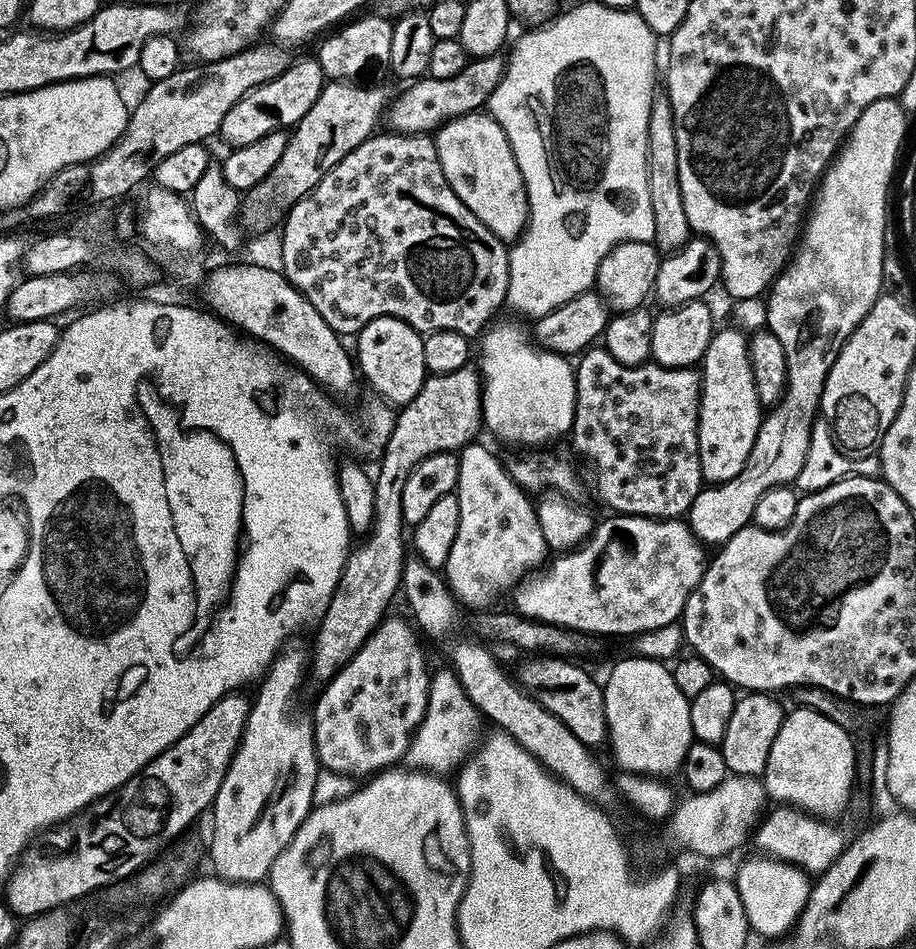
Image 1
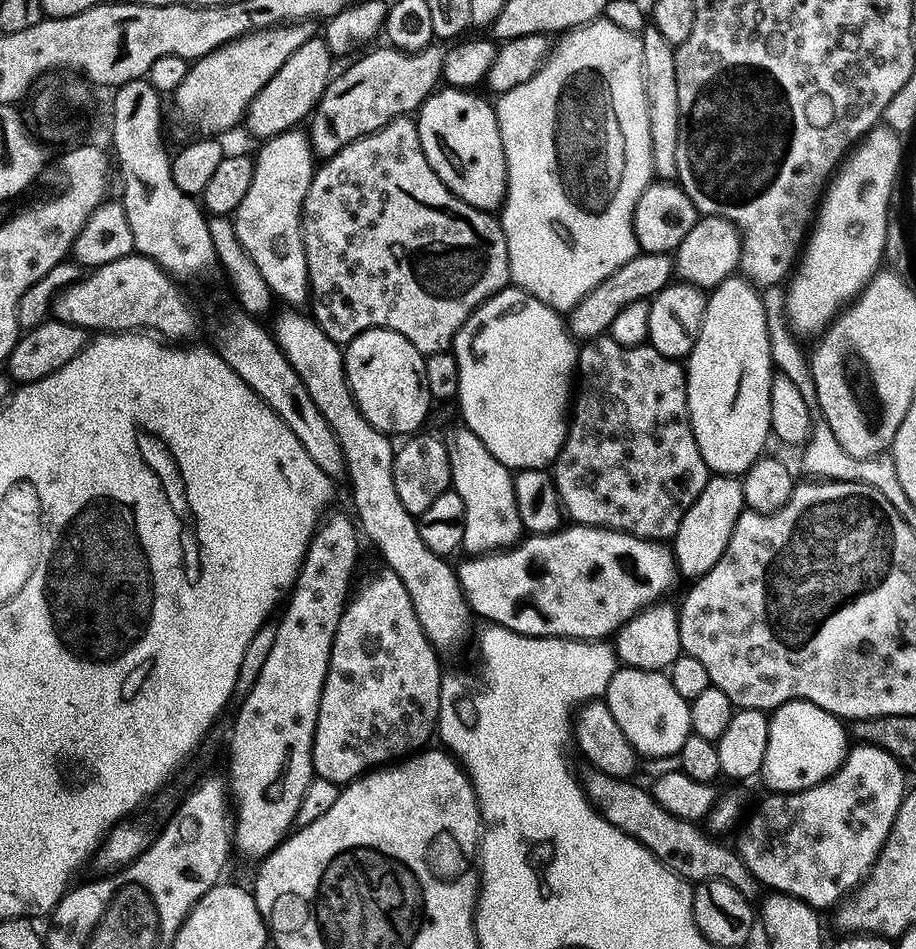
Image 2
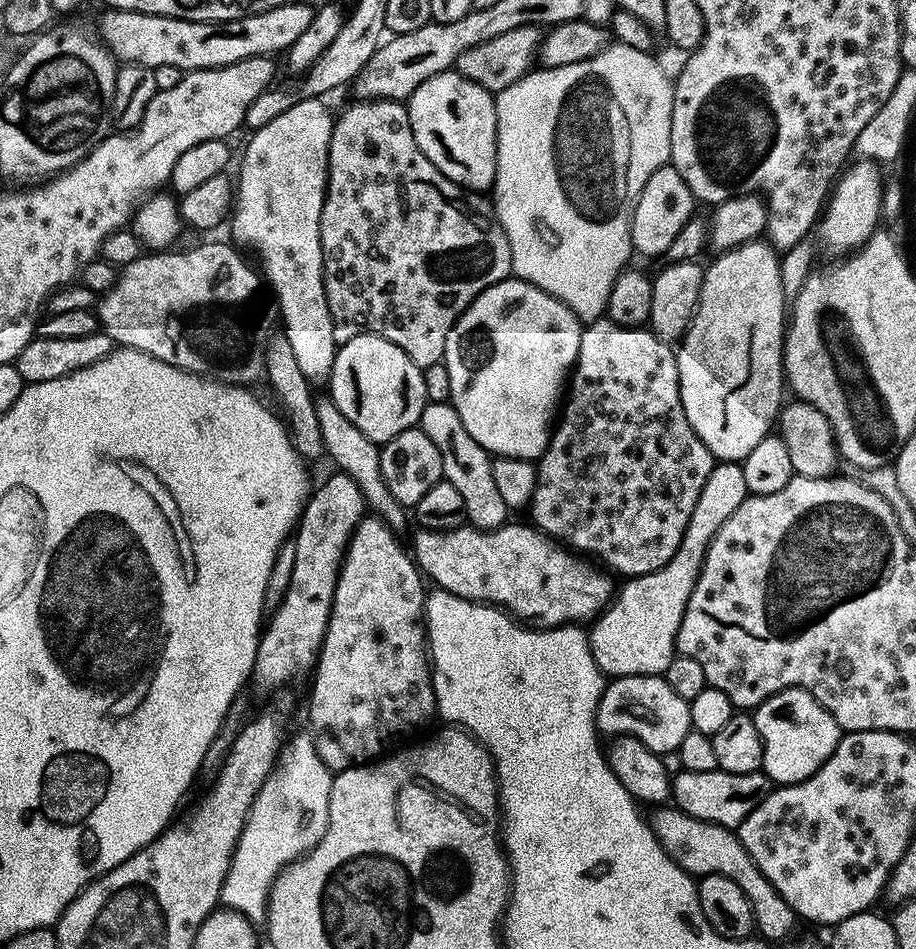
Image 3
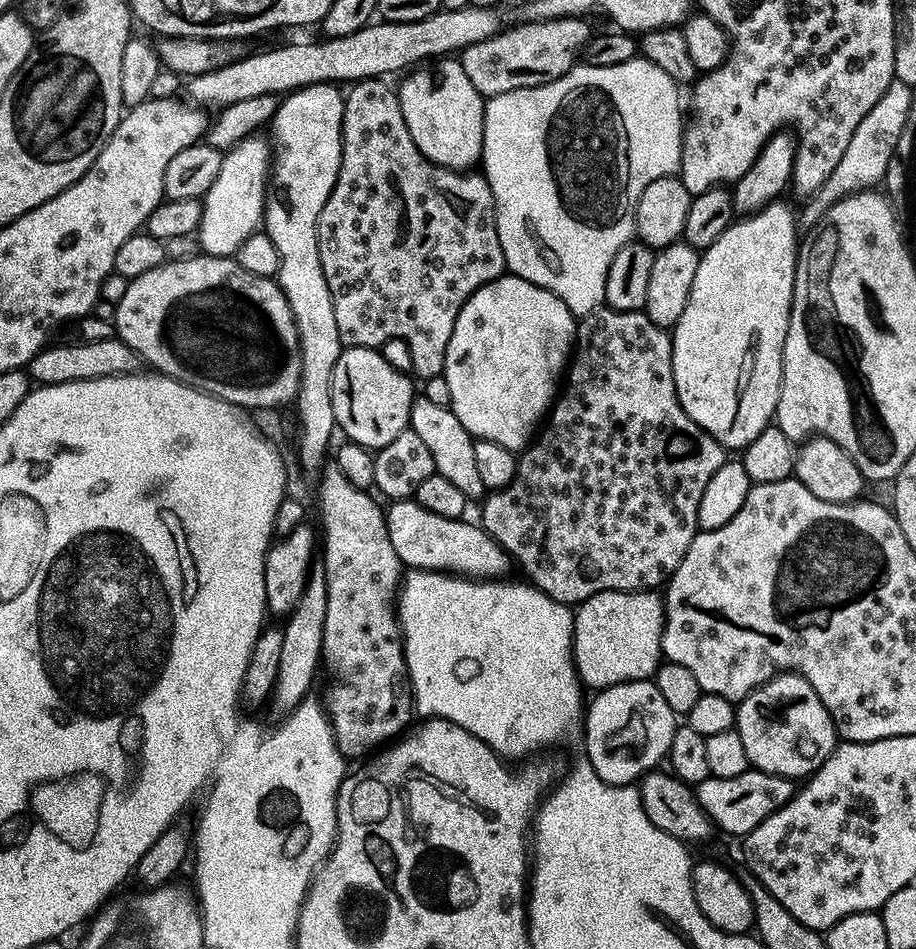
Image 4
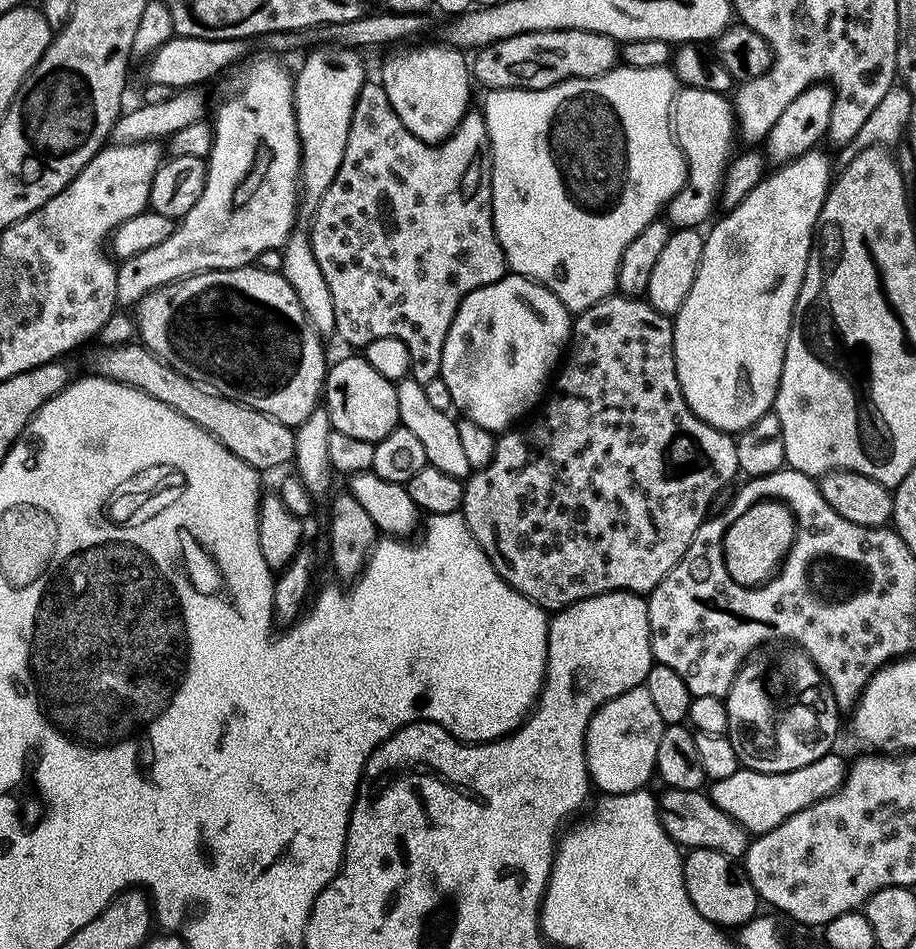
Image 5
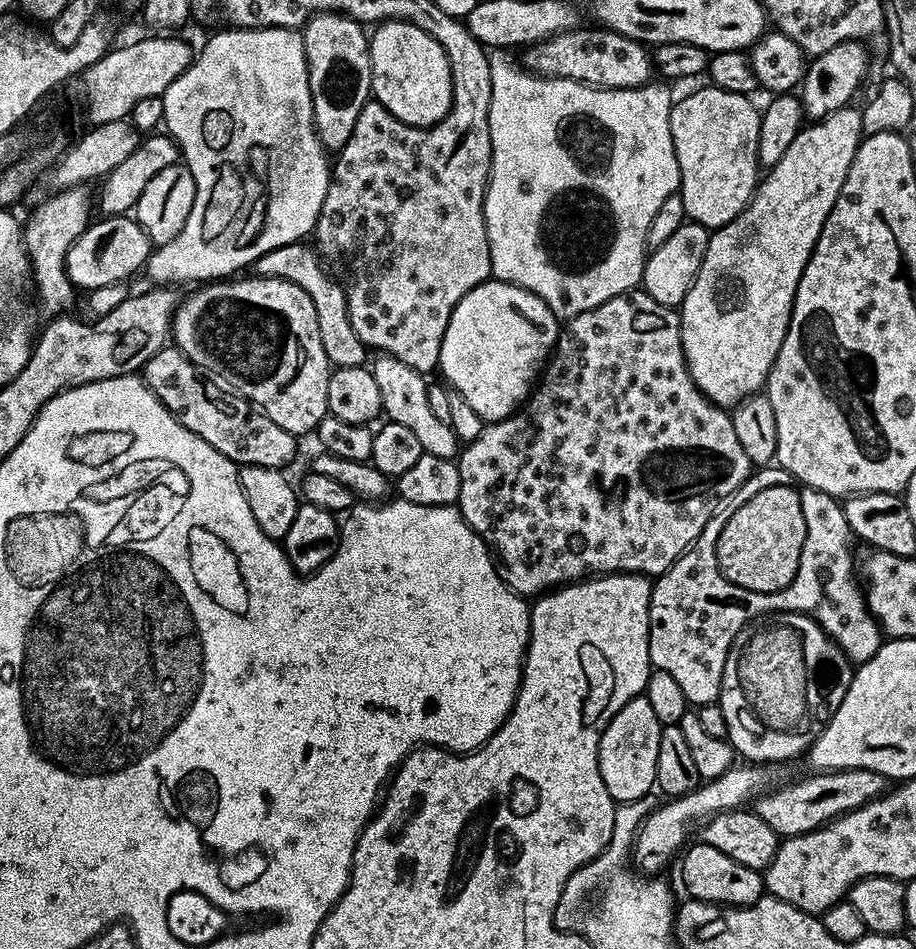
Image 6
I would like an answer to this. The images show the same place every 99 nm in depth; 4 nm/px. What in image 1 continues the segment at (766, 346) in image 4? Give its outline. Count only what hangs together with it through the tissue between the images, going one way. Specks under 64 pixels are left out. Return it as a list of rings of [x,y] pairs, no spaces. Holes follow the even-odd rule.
[[[735,326],[721,332],[719,329],[702,361],[698,446],[702,474],[709,485],[721,484],[737,476],[746,466],[750,450],[758,438],[762,405],[754,386],[748,341],[749,337]]]

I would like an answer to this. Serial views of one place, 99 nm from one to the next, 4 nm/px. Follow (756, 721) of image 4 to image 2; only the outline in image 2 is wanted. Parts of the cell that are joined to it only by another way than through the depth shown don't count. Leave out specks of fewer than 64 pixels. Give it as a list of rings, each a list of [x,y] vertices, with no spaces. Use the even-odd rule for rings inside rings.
[[[805,700],[779,704],[771,709],[768,717],[762,780],[769,784],[772,792],[803,792],[837,772],[849,747],[850,736],[840,717]]]

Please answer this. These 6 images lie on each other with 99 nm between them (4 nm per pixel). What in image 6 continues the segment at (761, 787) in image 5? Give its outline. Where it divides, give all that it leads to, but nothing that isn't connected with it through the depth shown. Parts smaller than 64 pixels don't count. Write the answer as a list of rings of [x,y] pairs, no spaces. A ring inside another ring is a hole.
[[[845,768],[812,772],[794,784],[788,784],[774,792],[759,795],[754,811],[769,823],[777,836],[787,838],[814,831],[832,819],[852,812],[884,794],[888,788],[887,777],[865,768]]]

